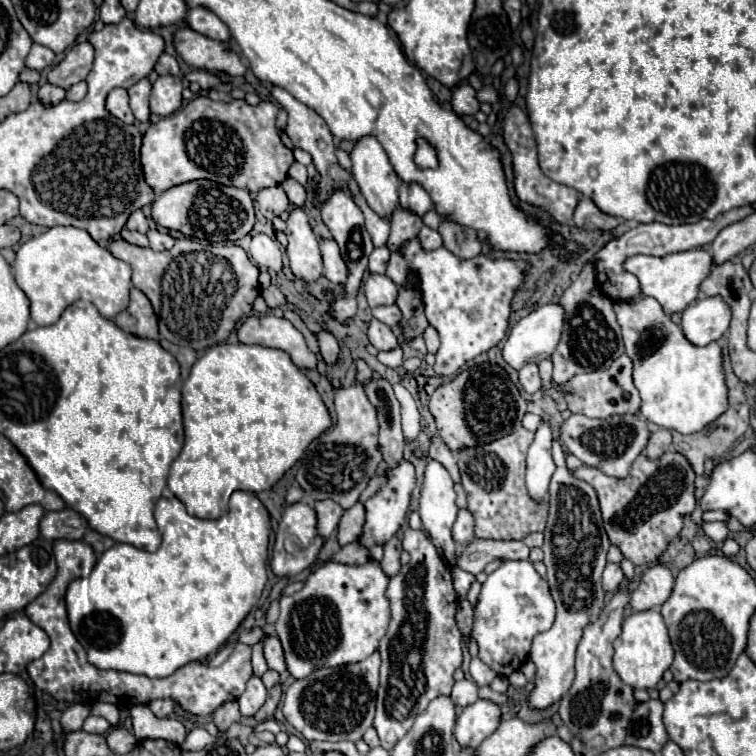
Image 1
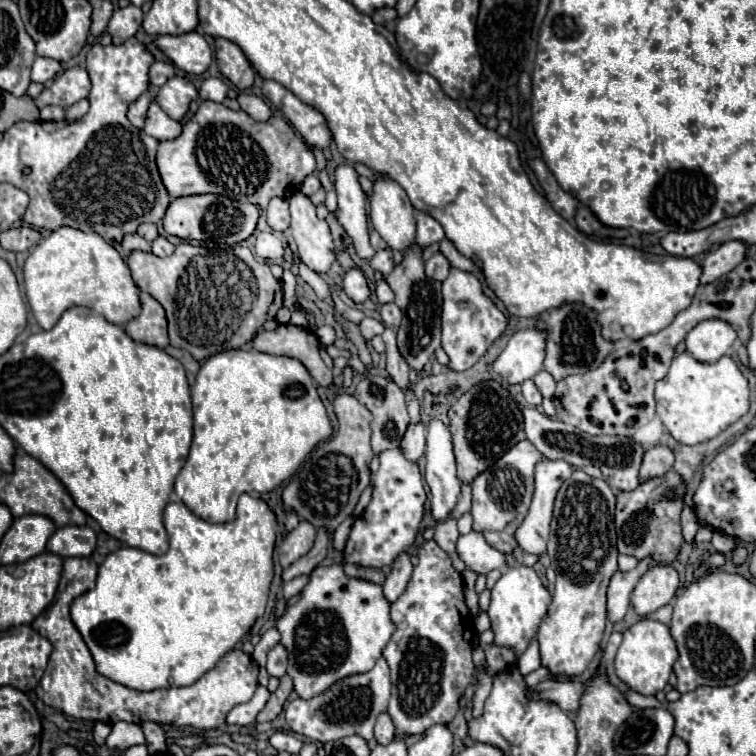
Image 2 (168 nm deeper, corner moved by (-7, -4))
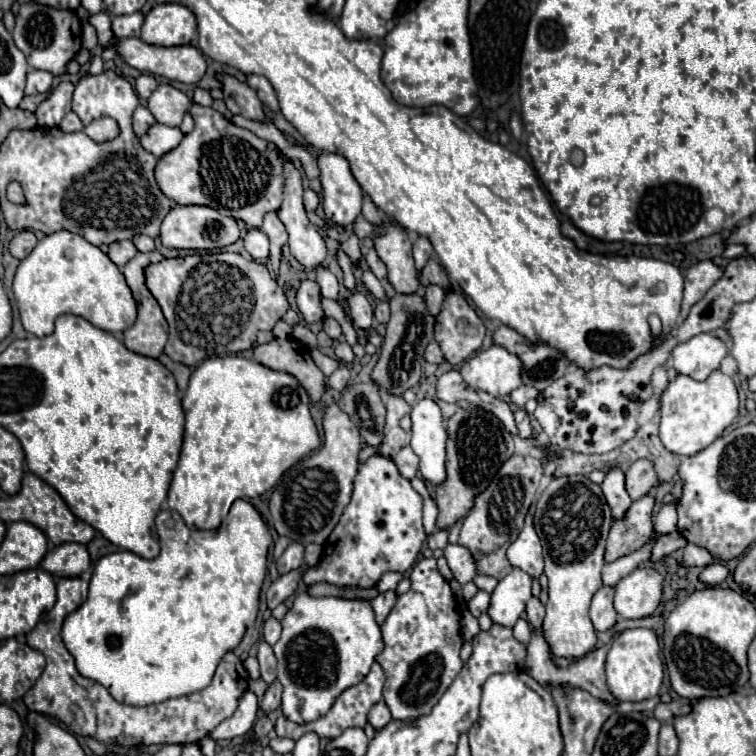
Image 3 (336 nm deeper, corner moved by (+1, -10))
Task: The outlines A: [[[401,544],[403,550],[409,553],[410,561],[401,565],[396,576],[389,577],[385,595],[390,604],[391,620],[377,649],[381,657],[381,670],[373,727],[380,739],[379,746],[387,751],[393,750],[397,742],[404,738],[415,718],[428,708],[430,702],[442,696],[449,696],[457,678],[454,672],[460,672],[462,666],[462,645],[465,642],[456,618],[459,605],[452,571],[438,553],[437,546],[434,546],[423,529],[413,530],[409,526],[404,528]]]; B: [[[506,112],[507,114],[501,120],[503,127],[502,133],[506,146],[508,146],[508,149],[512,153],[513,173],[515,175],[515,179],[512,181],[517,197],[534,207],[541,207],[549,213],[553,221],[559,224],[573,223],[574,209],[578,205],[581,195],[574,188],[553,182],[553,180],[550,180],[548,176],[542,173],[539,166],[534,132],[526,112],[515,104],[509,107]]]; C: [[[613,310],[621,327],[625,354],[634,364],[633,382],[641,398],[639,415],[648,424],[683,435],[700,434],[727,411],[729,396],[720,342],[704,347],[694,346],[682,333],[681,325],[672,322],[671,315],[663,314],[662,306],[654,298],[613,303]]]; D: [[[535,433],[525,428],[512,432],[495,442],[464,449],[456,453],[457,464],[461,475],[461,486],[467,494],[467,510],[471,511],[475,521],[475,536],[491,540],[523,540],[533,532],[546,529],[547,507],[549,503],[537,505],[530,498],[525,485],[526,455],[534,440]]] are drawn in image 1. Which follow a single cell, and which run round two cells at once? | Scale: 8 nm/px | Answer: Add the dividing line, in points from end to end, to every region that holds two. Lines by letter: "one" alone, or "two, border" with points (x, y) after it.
A: one
B: one
C: one
D: one

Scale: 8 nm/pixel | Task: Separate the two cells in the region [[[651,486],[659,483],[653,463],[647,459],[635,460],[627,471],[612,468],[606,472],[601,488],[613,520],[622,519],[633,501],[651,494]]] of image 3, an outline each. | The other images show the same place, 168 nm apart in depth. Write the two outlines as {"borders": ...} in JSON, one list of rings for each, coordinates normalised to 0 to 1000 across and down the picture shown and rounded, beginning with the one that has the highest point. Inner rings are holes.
{"borders":[[[[856,607],[840,608],[825,626],[827,648],[837,663],[861,653],[861,643],[872,643],[864,612]]],[[[810,619],[802,624],[800,634],[795,639],[800,663],[808,673],[811,688],[823,687],[837,667],[837,661],[827,648],[827,626],[819,619]]]]}

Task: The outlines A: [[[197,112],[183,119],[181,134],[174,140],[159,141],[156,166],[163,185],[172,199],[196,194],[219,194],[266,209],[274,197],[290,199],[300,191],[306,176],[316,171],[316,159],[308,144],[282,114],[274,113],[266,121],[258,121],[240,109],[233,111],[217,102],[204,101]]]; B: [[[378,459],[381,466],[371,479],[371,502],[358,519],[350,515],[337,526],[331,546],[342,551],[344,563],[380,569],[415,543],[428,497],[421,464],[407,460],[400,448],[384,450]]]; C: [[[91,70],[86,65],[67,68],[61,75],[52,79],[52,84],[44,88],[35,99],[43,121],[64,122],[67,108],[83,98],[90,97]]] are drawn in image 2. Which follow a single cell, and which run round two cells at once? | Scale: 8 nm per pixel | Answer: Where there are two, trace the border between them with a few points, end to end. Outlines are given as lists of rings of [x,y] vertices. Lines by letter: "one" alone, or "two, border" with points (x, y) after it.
A: one
B: two, border (355, 519), (348, 535), (342, 551)
C: two, border (66, 108), (62, 105), (49, 103), (40, 109)

